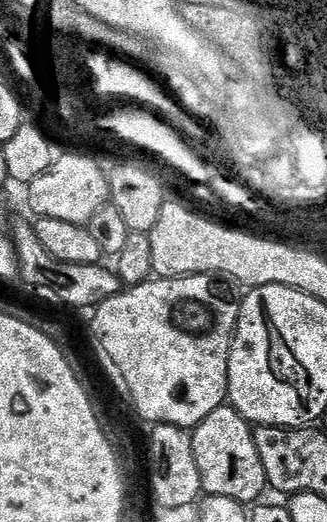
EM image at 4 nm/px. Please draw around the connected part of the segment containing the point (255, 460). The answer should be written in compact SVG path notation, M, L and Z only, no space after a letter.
M233 406L212 410L208 418L192 429L192 454L196 454L196 467L200 469L200 482L206 496L232 498L247 506L263 499L262 491L267 491L268 485L264 462L260 462L256 450L254 428Z

